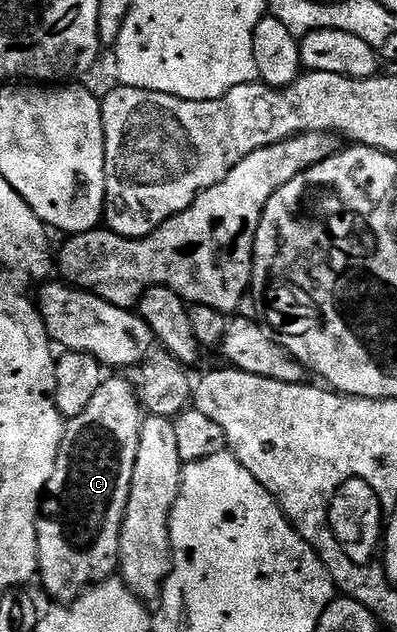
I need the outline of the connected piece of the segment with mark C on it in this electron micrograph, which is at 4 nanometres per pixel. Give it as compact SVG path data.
M103 378L100 389L96 389L84 413L66 423L66 432L54 462L54 472L46 482L37 519L37 578L42 579L43 589L54 601L73 600L87 587L113 576L119 570L118 541L128 503L132 469L138 452L138 434L144 418L137 394L127 380L126 383L122 379Z

